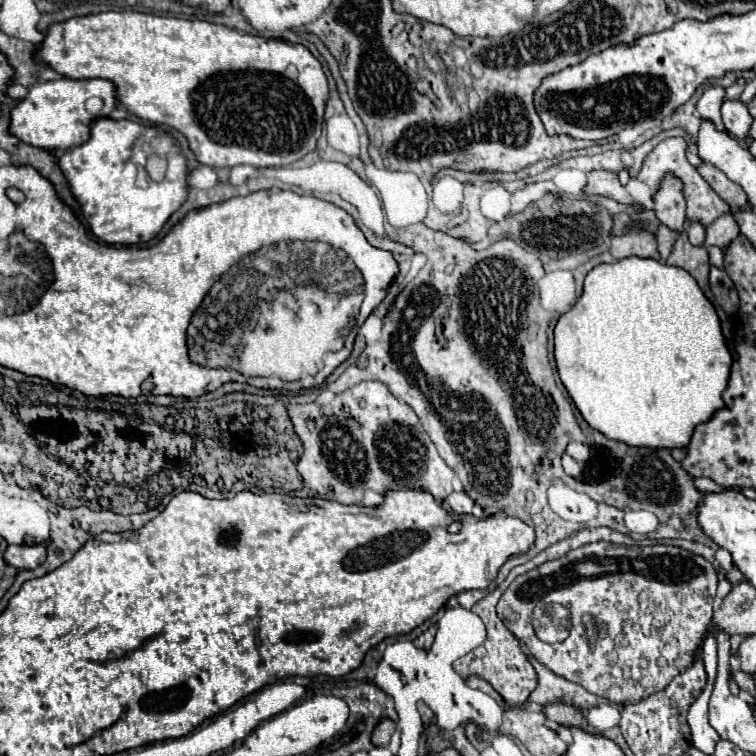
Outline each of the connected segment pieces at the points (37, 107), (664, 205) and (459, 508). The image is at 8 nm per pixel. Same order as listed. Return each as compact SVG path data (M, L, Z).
M54 79L54 81L38 81L28 89L28 95L16 103L16 107L10 111L10 127L8 131L18 137L20 141L40 147L46 151L52 149L70 149L76 145L82 145L90 137L90 123L96 119L90 115L84 107L86 99L90 97L100 97L104 101L102 111L98 117L108 117L118 99L116 99L116 89L110 81L106 79Z
M666 175L660 191L654 195L656 217L672 231L682 233L686 221L686 201L682 195L682 183L674 175Z
M460 491L460 493L452 493L452 495L444 501L444 507L450 509L456 517L460 517L460 515L470 515L474 503L470 501L470 497L468 497L464 491Z

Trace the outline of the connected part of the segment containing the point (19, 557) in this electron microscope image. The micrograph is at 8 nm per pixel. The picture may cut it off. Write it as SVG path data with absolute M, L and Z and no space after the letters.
M46 543L42 545L8 545L4 551L6 565L16 569L34 569L46 559Z

